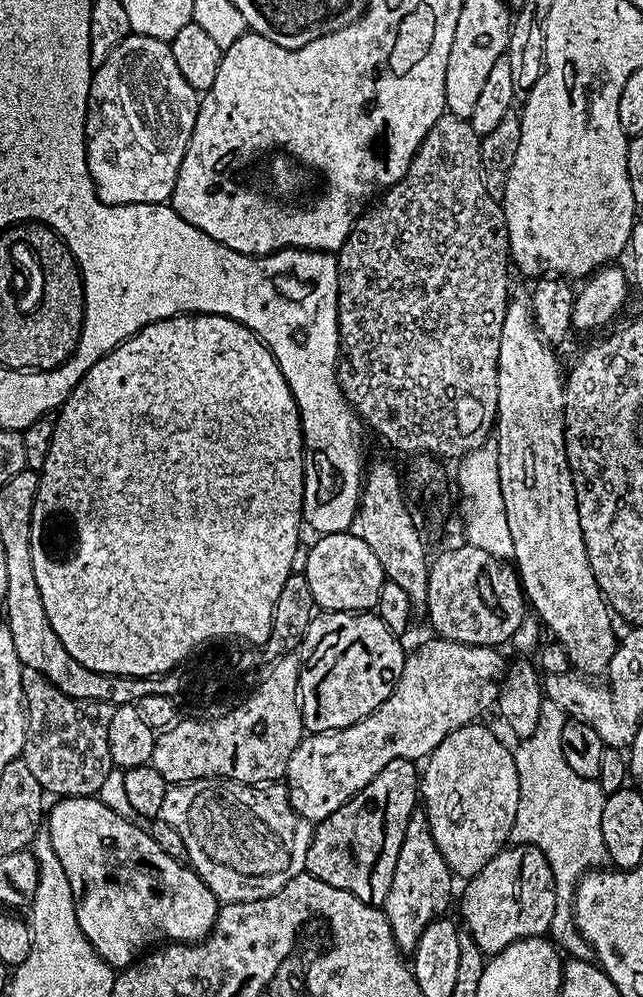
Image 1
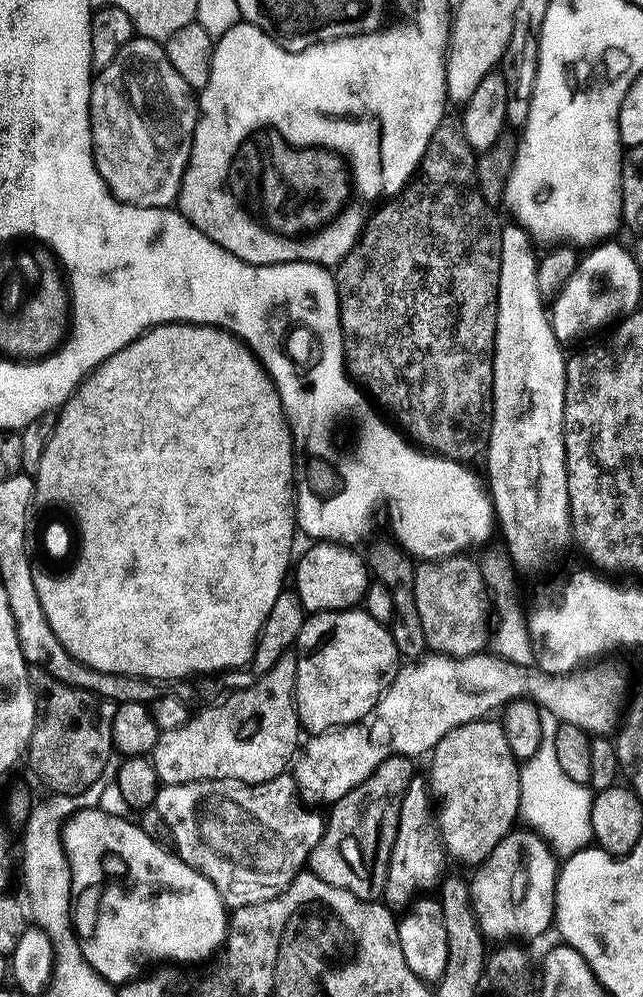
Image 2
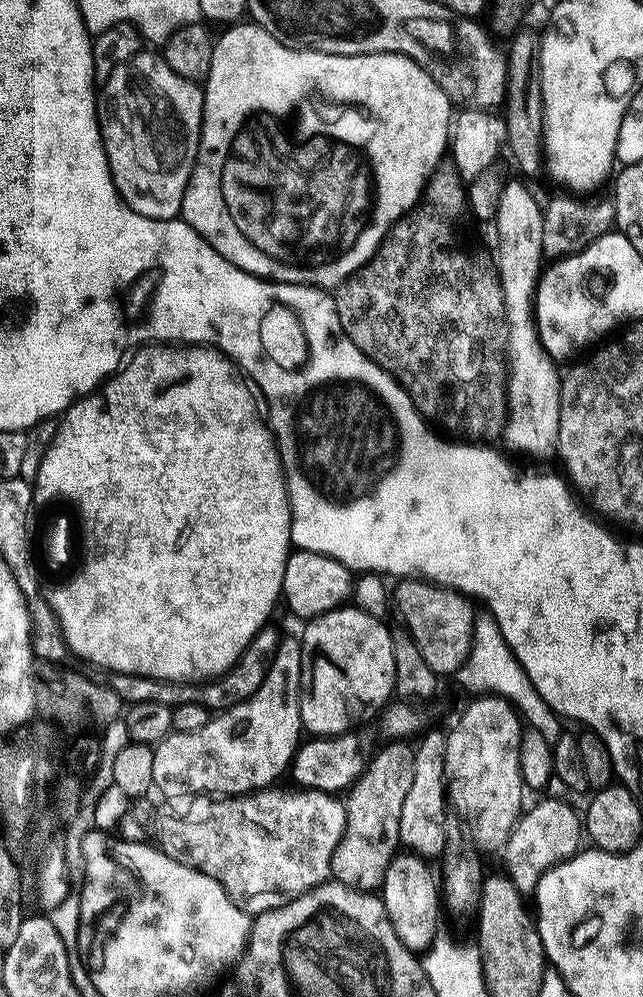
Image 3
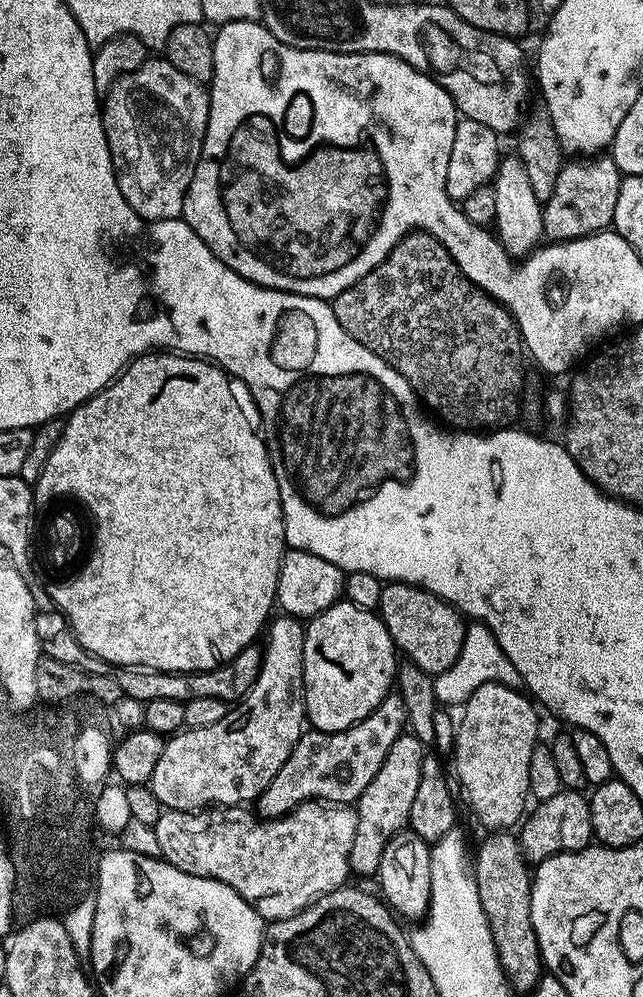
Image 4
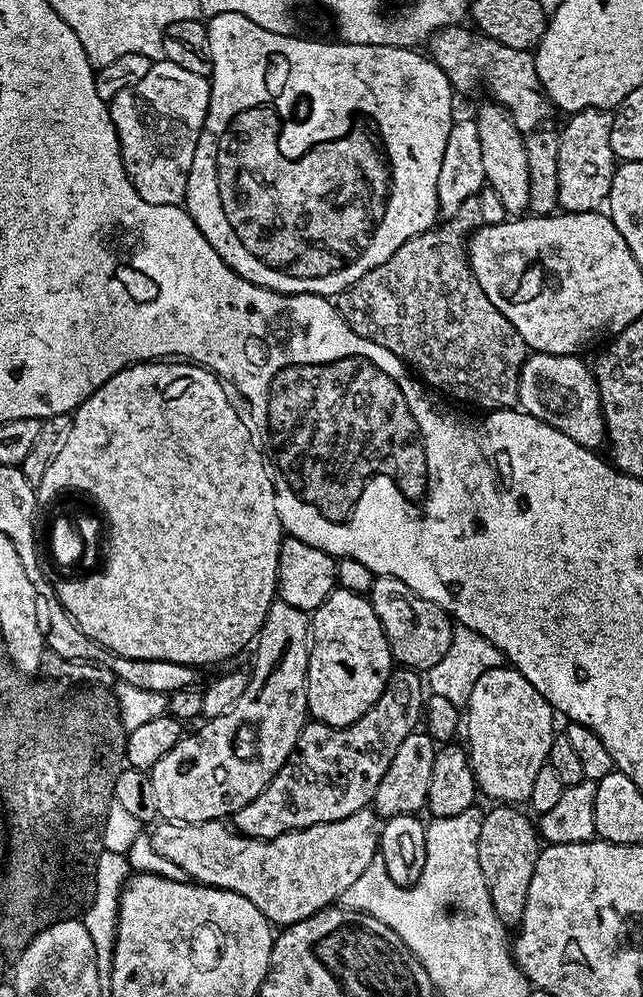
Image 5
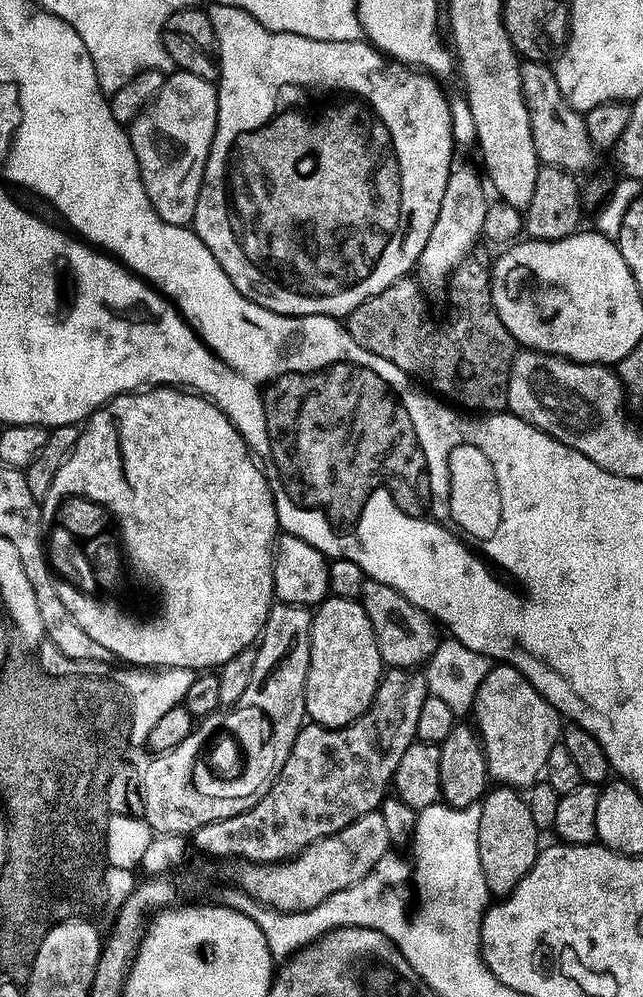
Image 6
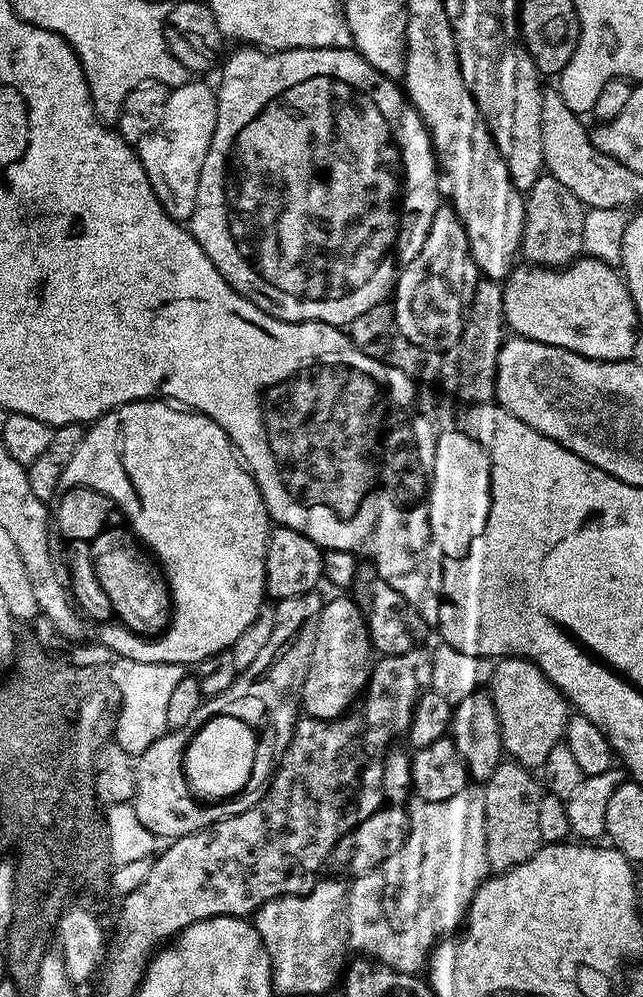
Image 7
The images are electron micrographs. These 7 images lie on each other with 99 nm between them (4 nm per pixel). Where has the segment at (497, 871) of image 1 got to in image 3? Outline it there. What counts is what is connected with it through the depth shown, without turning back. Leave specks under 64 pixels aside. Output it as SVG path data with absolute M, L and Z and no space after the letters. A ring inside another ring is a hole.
M544 800L525 811L512 828L510 838L502 849L503 871L521 894L535 893L536 884L555 864L570 860L581 851L582 820L568 804L560 800Z

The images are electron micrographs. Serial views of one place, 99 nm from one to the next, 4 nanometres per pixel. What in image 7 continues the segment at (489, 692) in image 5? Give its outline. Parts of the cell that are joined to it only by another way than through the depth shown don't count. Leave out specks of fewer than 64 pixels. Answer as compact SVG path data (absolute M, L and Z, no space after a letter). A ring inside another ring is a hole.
M504 658L495 665L490 681L490 695L494 710L500 723L500 737L504 751L515 763L524 765L529 770L539 769L546 762L546 754L555 744L561 743L564 728L568 725L570 705L563 692L544 677L544 671L531 660L523 658Z

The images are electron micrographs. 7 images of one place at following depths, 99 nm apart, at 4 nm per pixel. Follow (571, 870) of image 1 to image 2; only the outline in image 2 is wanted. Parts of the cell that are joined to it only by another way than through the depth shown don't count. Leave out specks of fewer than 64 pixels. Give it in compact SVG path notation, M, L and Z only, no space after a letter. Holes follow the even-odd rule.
M552 720L542 724L542 734L548 732L548 740L542 738L542 746L532 760L520 769L520 816L527 827L539 832L548 841L557 857L567 858L581 848L587 848L592 839L593 793L585 785L566 778L566 773L554 754Z

